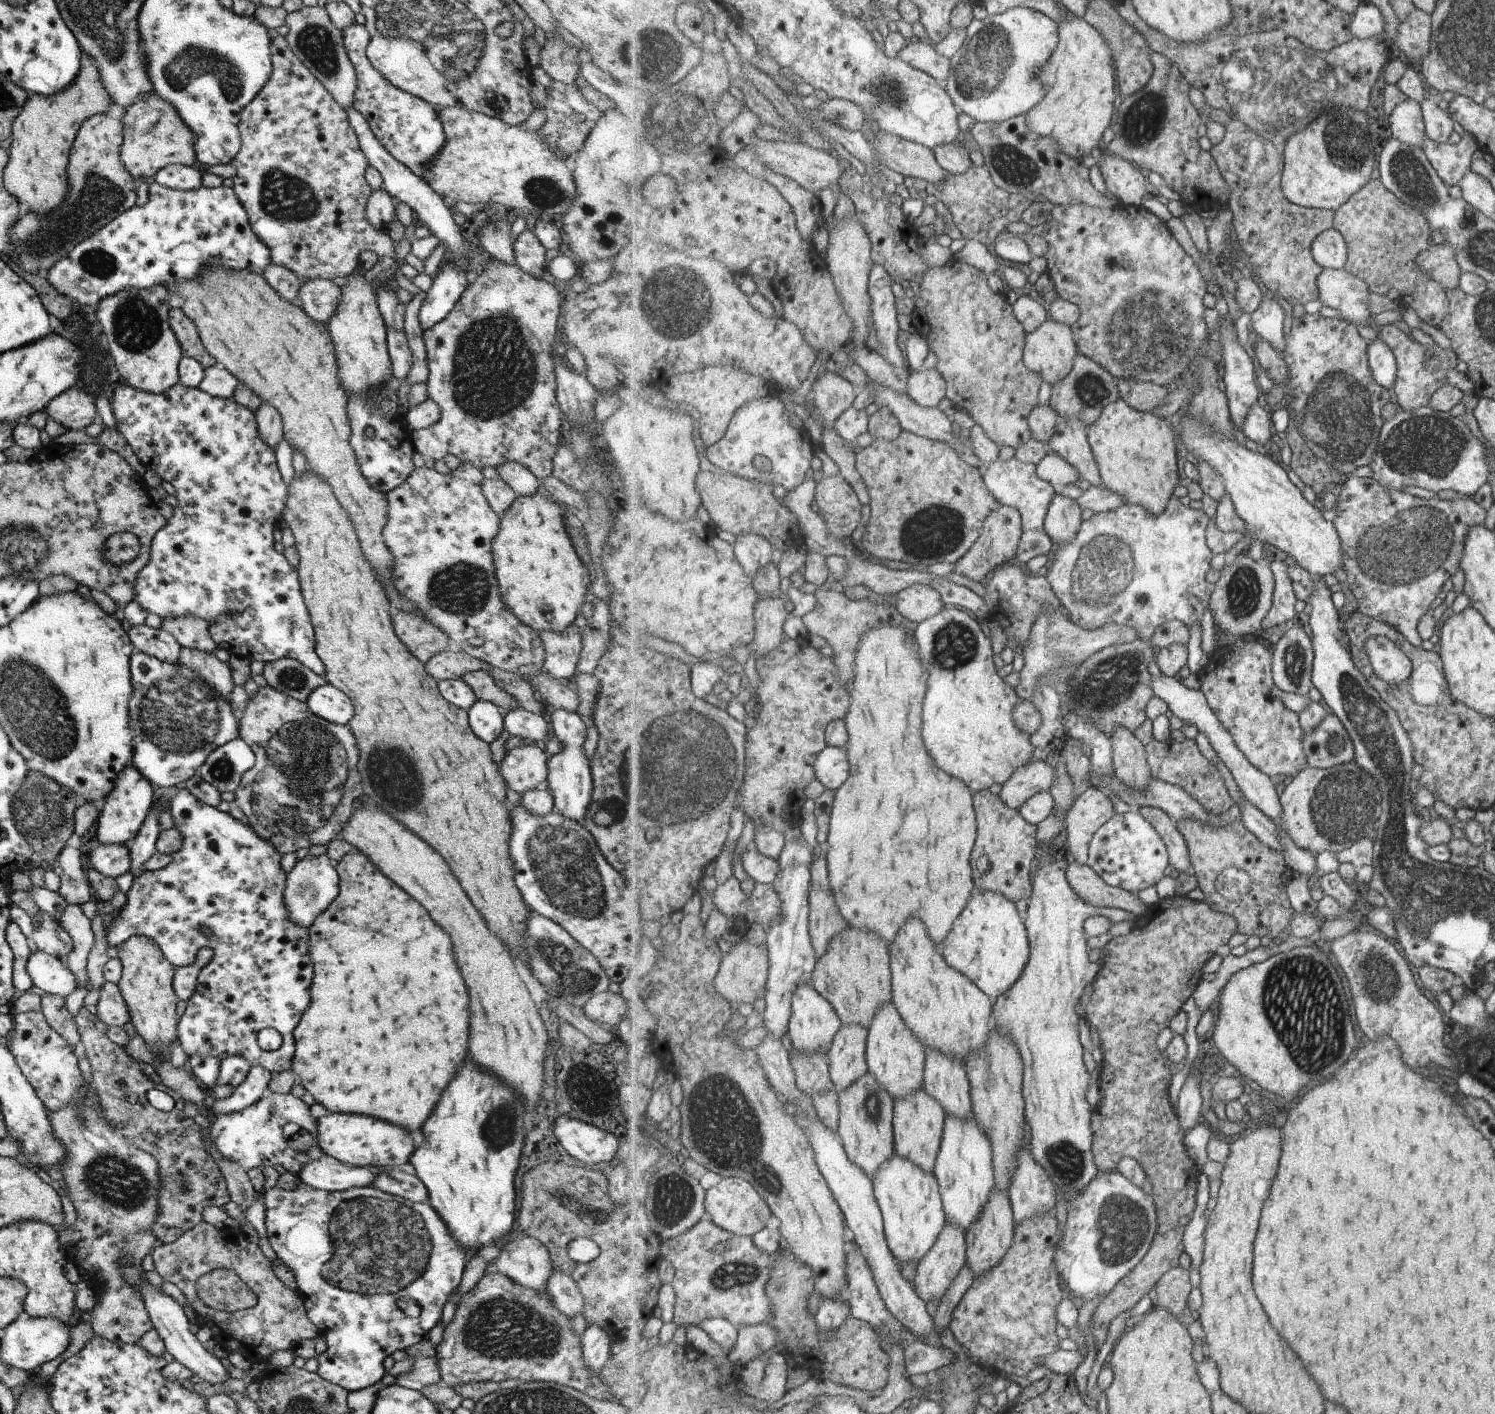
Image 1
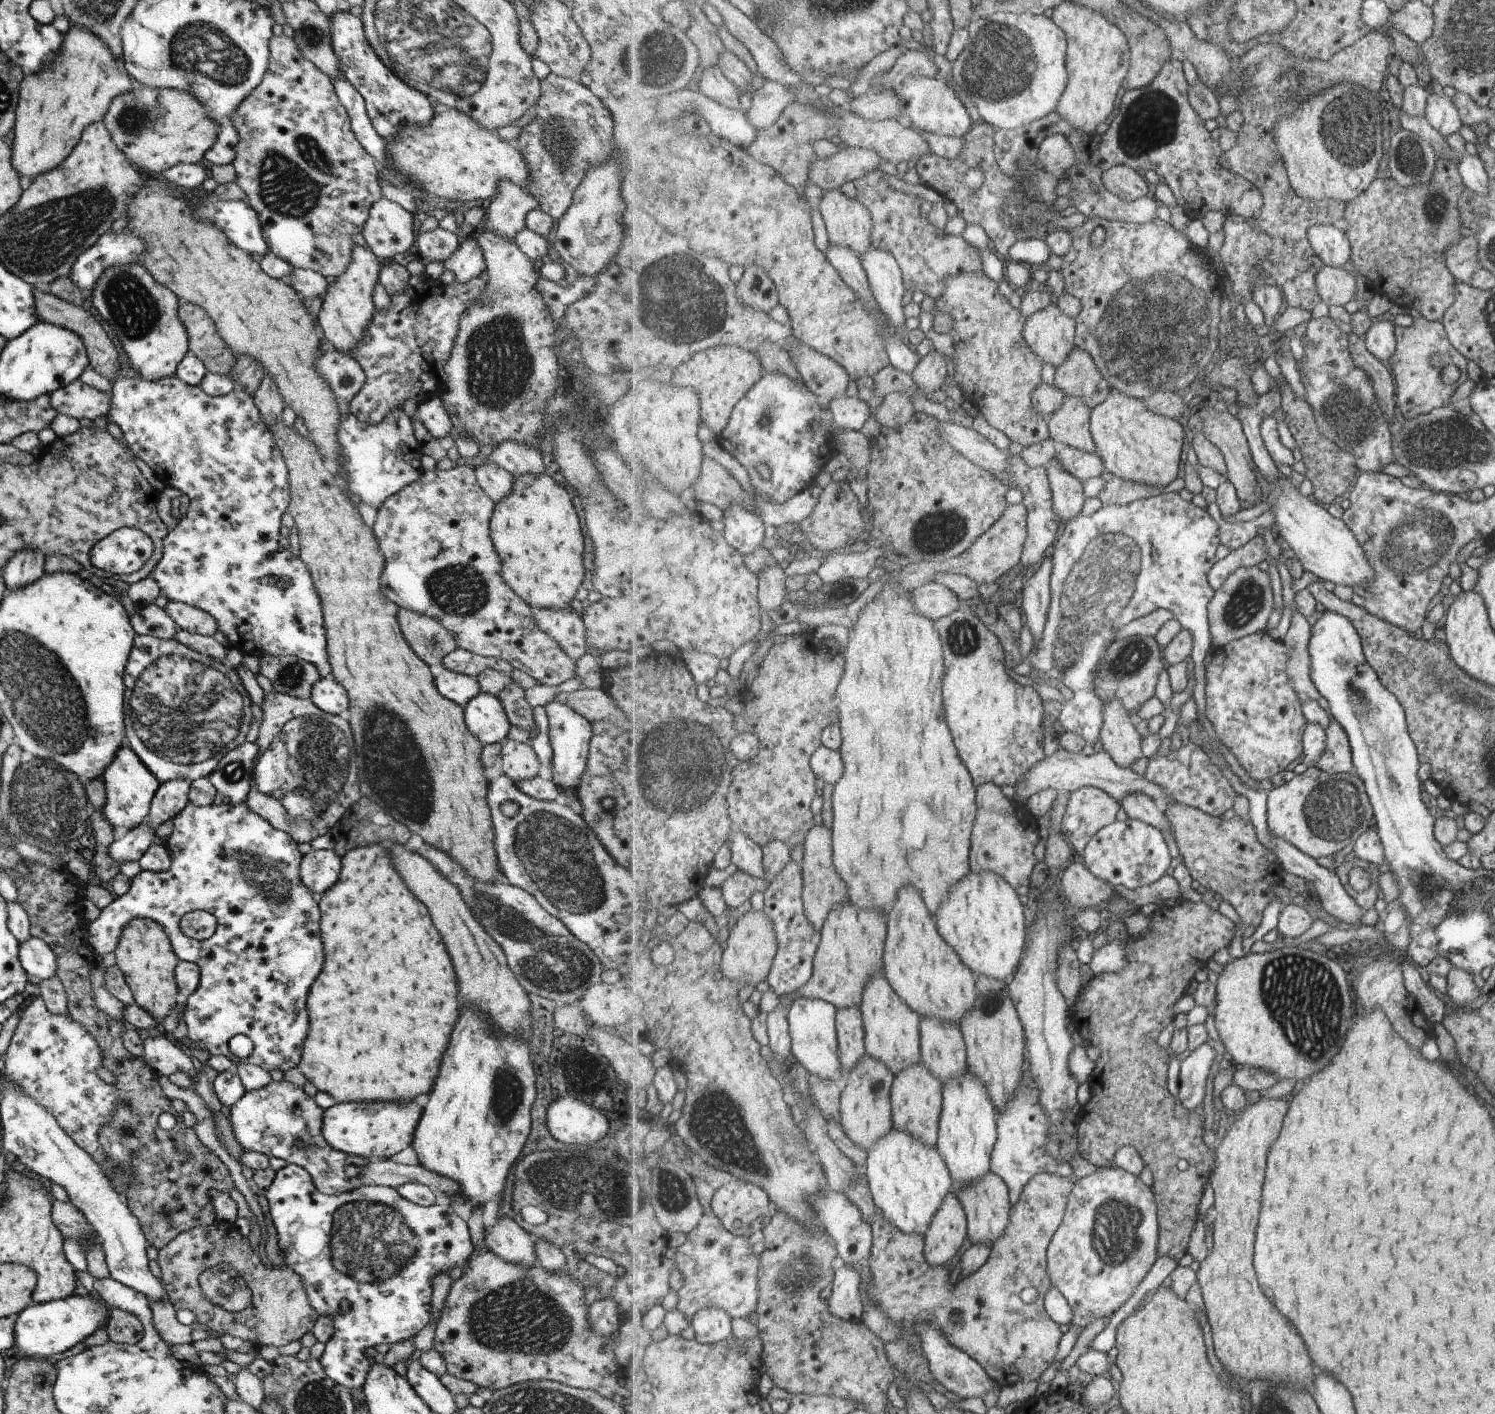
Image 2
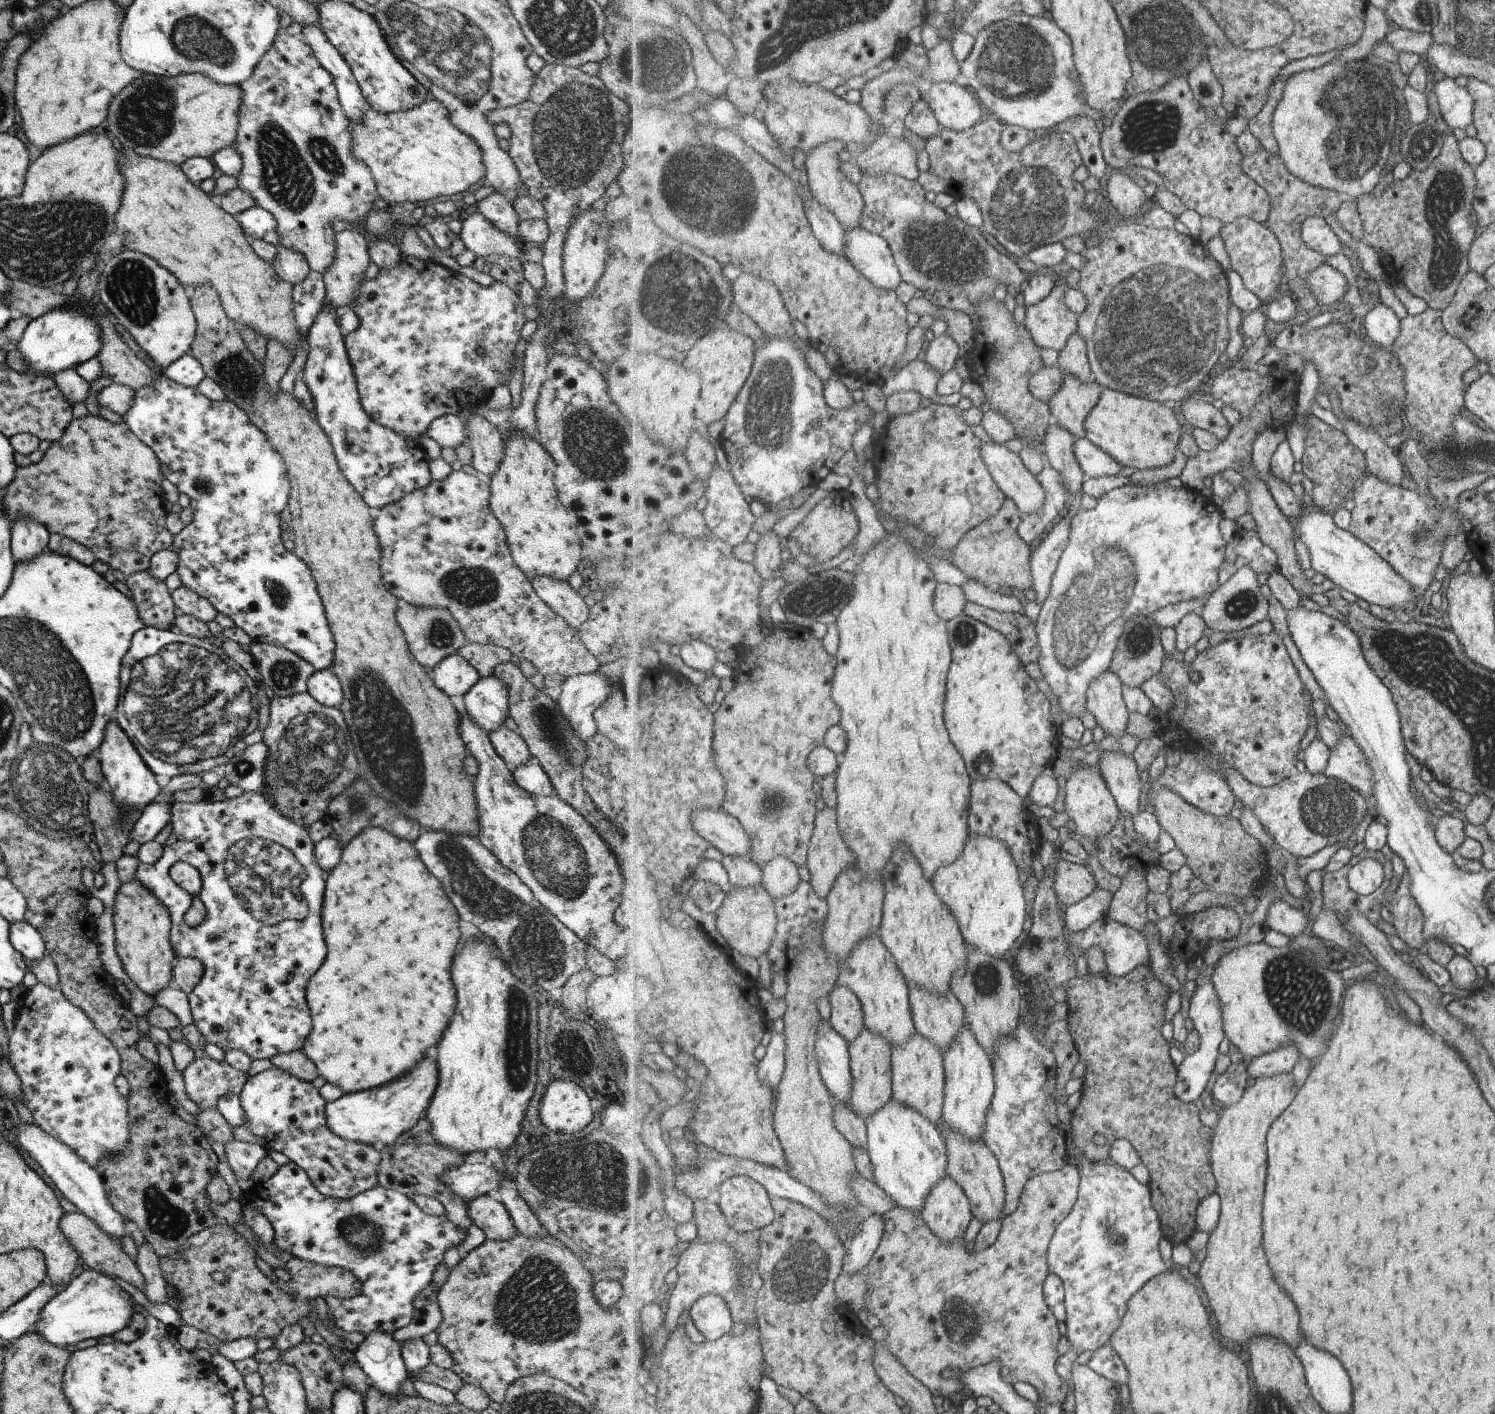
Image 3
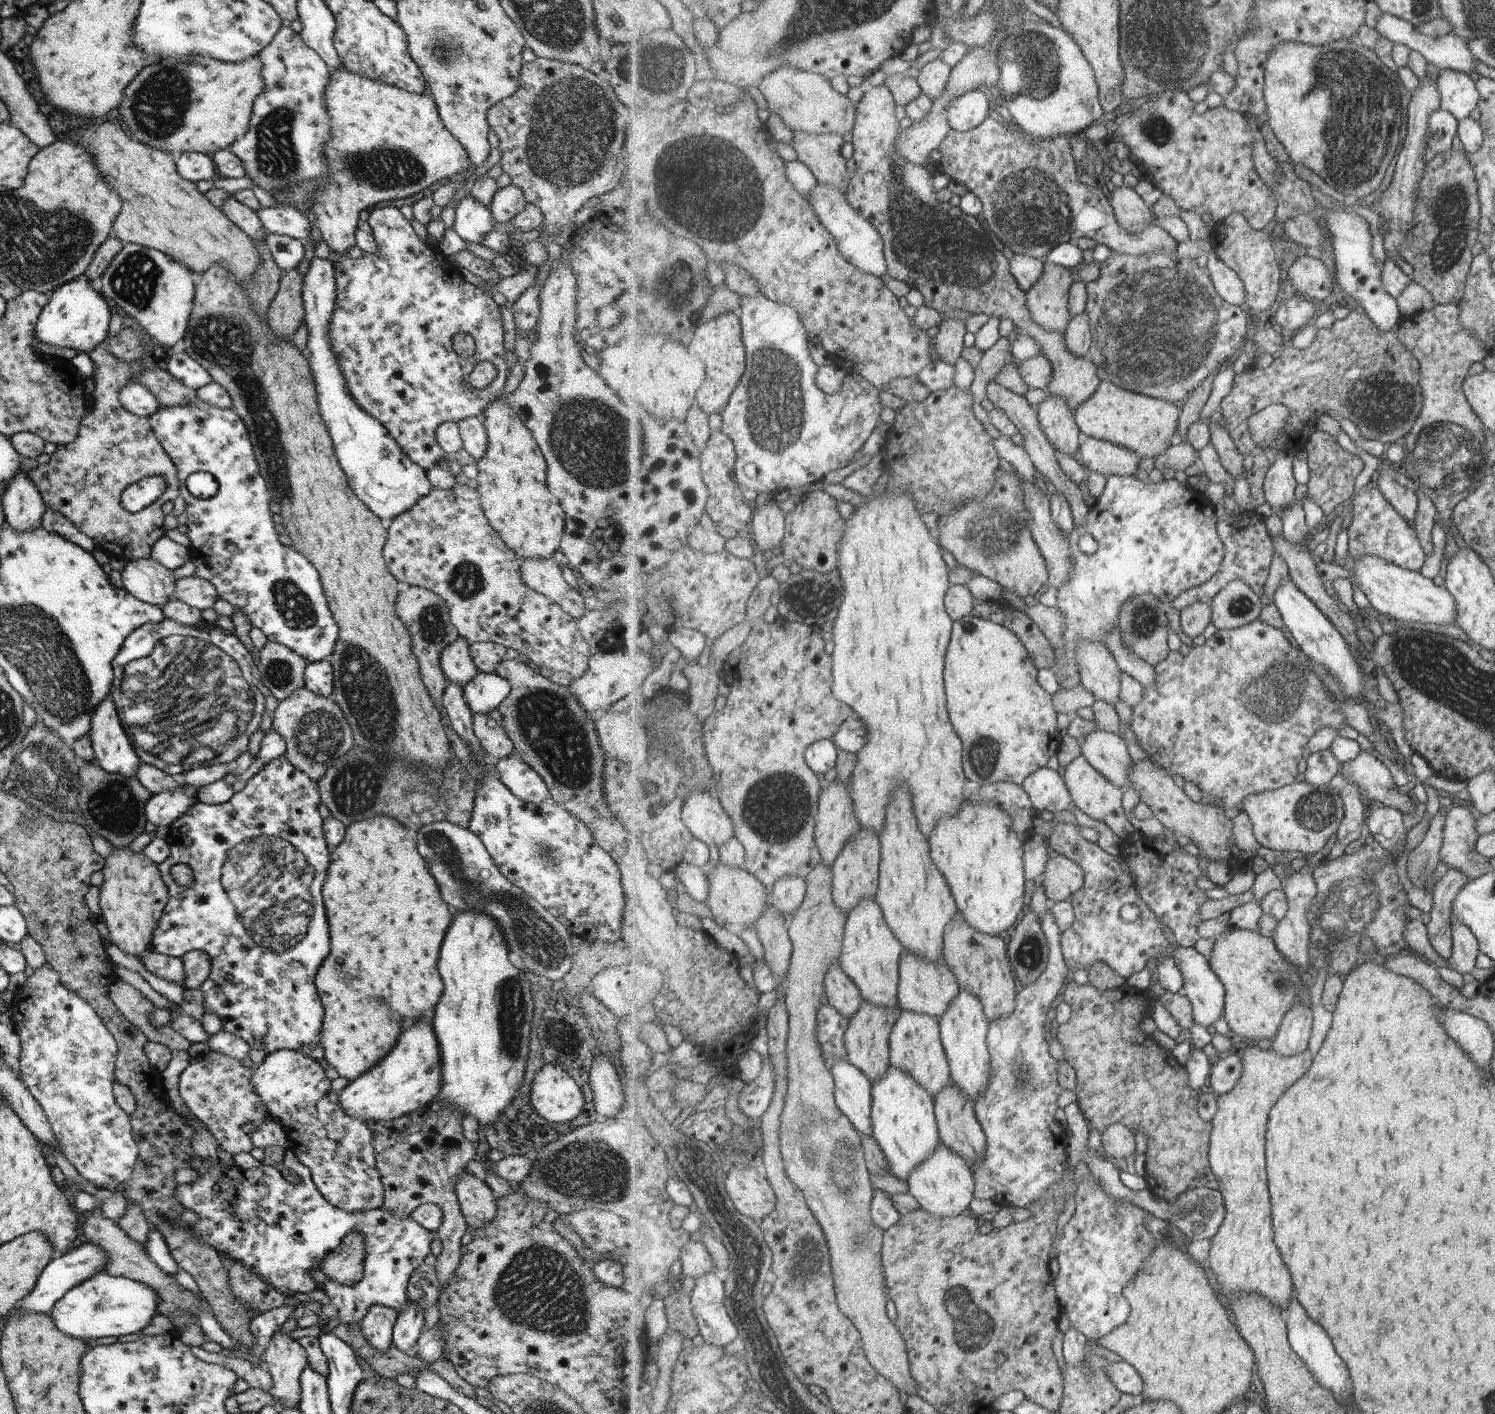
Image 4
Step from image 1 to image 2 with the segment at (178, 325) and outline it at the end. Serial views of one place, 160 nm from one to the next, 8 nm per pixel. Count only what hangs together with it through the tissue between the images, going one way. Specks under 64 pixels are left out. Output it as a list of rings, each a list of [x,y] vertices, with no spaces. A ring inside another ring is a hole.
[[[179,302],[177,320],[185,326],[188,354],[201,360],[206,371],[229,377],[236,358],[217,336],[211,318],[199,306]]]

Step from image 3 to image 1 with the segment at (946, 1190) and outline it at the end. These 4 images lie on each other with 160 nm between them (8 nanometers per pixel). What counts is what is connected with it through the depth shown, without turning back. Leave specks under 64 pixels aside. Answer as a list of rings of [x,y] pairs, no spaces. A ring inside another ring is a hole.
[[[947,1223],[933,1250],[929,1250],[929,1254],[918,1262],[917,1276],[913,1284],[919,1298],[925,1303],[937,1299],[940,1304],[945,1292],[952,1289],[953,1282],[960,1277],[961,1270],[965,1268],[967,1262],[968,1247],[965,1231],[959,1226]]]

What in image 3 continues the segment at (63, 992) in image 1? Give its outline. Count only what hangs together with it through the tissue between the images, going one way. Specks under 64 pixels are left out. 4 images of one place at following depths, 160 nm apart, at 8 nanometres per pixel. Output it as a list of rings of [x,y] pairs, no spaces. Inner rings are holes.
[[[11,922],[9,924],[8,938],[11,947],[23,956],[27,964],[41,960],[45,956],[45,946],[41,936],[27,922]]]

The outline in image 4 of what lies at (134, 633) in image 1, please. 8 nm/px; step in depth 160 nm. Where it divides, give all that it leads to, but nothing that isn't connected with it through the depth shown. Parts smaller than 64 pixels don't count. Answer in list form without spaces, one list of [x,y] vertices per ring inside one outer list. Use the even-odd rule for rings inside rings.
[[[150,557],[125,563],[120,573],[123,589],[151,606],[161,608],[175,589],[173,572]]]

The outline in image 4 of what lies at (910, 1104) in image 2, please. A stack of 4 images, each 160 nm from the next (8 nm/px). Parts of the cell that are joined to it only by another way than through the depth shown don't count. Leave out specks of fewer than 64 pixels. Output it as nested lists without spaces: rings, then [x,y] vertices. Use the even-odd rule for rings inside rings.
[[[903,1010],[890,1038],[890,1062],[892,1066],[907,1071],[935,1098],[944,1086],[952,1082],[952,1070],[942,1042],[939,1019]]]

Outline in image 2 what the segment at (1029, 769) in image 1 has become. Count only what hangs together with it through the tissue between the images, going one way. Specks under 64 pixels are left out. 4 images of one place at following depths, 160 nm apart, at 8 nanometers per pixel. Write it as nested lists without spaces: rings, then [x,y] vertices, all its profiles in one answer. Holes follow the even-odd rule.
[[[1059,748],[1052,756],[1039,762],[1037,767],[1033,768],[1025,776],[1025,780],[1021,780],[1021,782],[1015,784],[1014,798],[1025,805],[1031,797],[1037,792],[1043,792],[1043,790],[1053,788],[1058,792],[1073,793],[1082,787],[1101,788],[1101,790],[1105,790],[1105,792],[1111,794],[1120,803],[1125,800],[1127,794],[1135,794],[1135,792],[1147,794],[1151,800],[1160,803],[1163,807],[1172,801],[1167,792],[1164,792],[1164,789],[1159,784],[1150,782],[1145,776],[1139,776],[1139,774],[1130,770],[1130,768],[1119,766],[1118,762],[1115,762],[1107,751],[1102,751],[1098,754],[1094,753],[1092,756],[1083,756],[1083,754],[1073,754],[1067,750],[1063,750],[1063,748]]]

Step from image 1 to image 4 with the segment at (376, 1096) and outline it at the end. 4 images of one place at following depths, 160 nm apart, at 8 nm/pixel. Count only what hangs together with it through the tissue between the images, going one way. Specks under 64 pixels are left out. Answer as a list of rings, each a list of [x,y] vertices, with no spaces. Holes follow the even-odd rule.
[[[379,814],[367,820],[349,824],[345,827],[345,834],[343,834],[341,842],[329,851],[329,866],[327,866],[327,874],[325,874],[325,880],[321,886],[325,918],[327,918],[327,926],[329,926],[329,954],[317,968],[313,986],[315,986],[316,997],[323,1010],[322,1024],[318,1035],[322,1051],[321,1058],[326,1060],[329,1067],[335,1069],[339,1077],[345,1077],[349,1081],[371,1068],[389,1052],[389,1049],[392,1049],[401,1034],[401,1020],[405,1020],[405,1018],[415,1020],[415,1016],[421,1016],[425,1008],[435,1008],[435,1002],[439,1000],[439,994],[443,988],[435,968],[437,968],[439,944],[441,944],[441,938],[445,938],[449,924],[453,920],[453,913],[441,899],[439,888],[433,876],[429,874],[423,858],[417,854],[416,842],[413,842],[413,838],[407,834],[407,828],[399,824],[396,818]]]

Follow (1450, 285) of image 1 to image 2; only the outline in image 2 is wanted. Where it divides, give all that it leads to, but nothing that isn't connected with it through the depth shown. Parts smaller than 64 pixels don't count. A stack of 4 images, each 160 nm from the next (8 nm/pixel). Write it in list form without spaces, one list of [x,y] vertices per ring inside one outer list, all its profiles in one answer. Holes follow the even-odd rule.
[[[1467,236],[1461,242],[1445,248],[1445,262],[1458,283],[1473,283],[1473,274],[1479,268],[1477,262],[1477,238]]]

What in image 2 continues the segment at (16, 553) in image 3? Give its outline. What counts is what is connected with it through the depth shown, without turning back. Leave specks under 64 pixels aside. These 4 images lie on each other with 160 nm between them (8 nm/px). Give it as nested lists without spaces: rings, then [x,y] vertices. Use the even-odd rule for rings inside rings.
[[[19,550],[9,558],[1,572],[5,591],[19,590],[37,582],[44,574],[44,558],[37,550]]]

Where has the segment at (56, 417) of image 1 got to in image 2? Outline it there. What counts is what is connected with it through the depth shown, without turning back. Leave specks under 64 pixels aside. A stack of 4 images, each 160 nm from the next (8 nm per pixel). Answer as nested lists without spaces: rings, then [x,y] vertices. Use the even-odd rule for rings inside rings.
[[[78,379],[57,388],[49,395],[49,406],[57,414],[71,416],[77,421],[107,416],[111,400],[110,387],[89,387]]]

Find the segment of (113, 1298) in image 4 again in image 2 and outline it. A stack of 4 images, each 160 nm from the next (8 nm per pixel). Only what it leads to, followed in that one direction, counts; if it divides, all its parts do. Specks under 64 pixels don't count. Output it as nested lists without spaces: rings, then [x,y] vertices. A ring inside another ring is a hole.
[[[77,1290],[61,1300],[53,1300],[43,1304],[27,1306],[19,1312],[13,1322],[12,1349],[23,1358],[46,1359],[51,1354],[59,1354],[81,1343],[97,1328],[105,1328],[105,1320],[109,1318],[107,1305],[99,1304],[81,1290]]]

